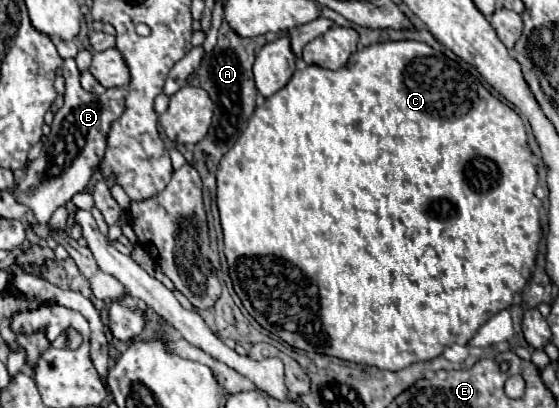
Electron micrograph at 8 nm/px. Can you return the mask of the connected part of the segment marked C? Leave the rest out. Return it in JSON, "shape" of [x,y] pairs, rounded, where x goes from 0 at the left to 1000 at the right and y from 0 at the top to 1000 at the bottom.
{"shape":[[[692,100],[692,105],[674,105],[674,110],[660,110],[646,125],[635,125],[624,140],[624,154],[603,174],[589,174],[567,159],[549,159],[546,169],[531,169],[521,189],[521,199],[499,218],[488,238],[481,238],[467,262],[456,267],[456,277],[449,282],[442,316],[431,326],[428,346],[410,365],[410,375],[395,390],[392,400],[392,419],[388,419],[388,507],[395,522],[395,556],[399,556],[399,586],[403,586],[403,630],[410,645],[410,679],[417,689],[420,718],[431,728],[438,757],[445,762],[445,772],[478,811],[485,811],[488,821],[503,826],[510,841],[517,841],[528,855],[542,855],[553,865],[581,865],[581,870],[596,870],[617,885],[631,885],[631,890],[646,890],[646,895],[667,895],[678,904],[696,904],[696,909],[714,909],[725,904],[739,890],[750,885],[771,885],[778,875],[785,875],[792,865],[796,850],[803,846],[835,846],[843,836],[843,826],[853,816],[853,806],[886,767],[907,757],[918,748],[918,733],[925,718],[936,713],[939,694],[950,679],[950,659],[957,650],[957,630],[961,630],[961,600],[968,586],[968,551],[964,551],[964,512],[968,512],[968,488],[957,483],[957,458],[961,458],[961,419],[953,404],[953,375],[943,355],[943,321],[936,306],[936,292],[925,282],[925,272],[918,272],[911,257],[903,257],[900,248],[893,248],[889,238],[882,238],[864,208],[860,199],[843,184],[835,169],[828,169],[818,150],[807,150],[803,140],[796,140],[789,125],[778,125],[775,115],[767,115],[764,105],[750,105],[750,100]]]}

